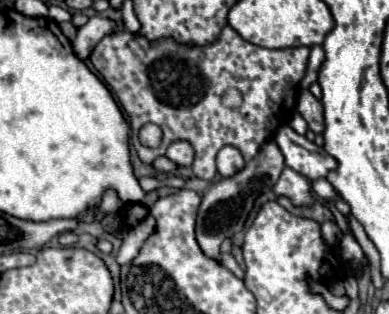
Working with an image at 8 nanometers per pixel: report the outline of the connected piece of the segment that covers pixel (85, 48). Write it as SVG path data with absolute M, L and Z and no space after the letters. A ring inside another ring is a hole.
M92 16L88 20L88 24L84 24L82 28L78 28L78 36L74 40L74 52L80 60L86 60L90 56L90 52L94 50L94 46L108 34L112 34L116 28L116 22L110 18L100 18L100 16Z

